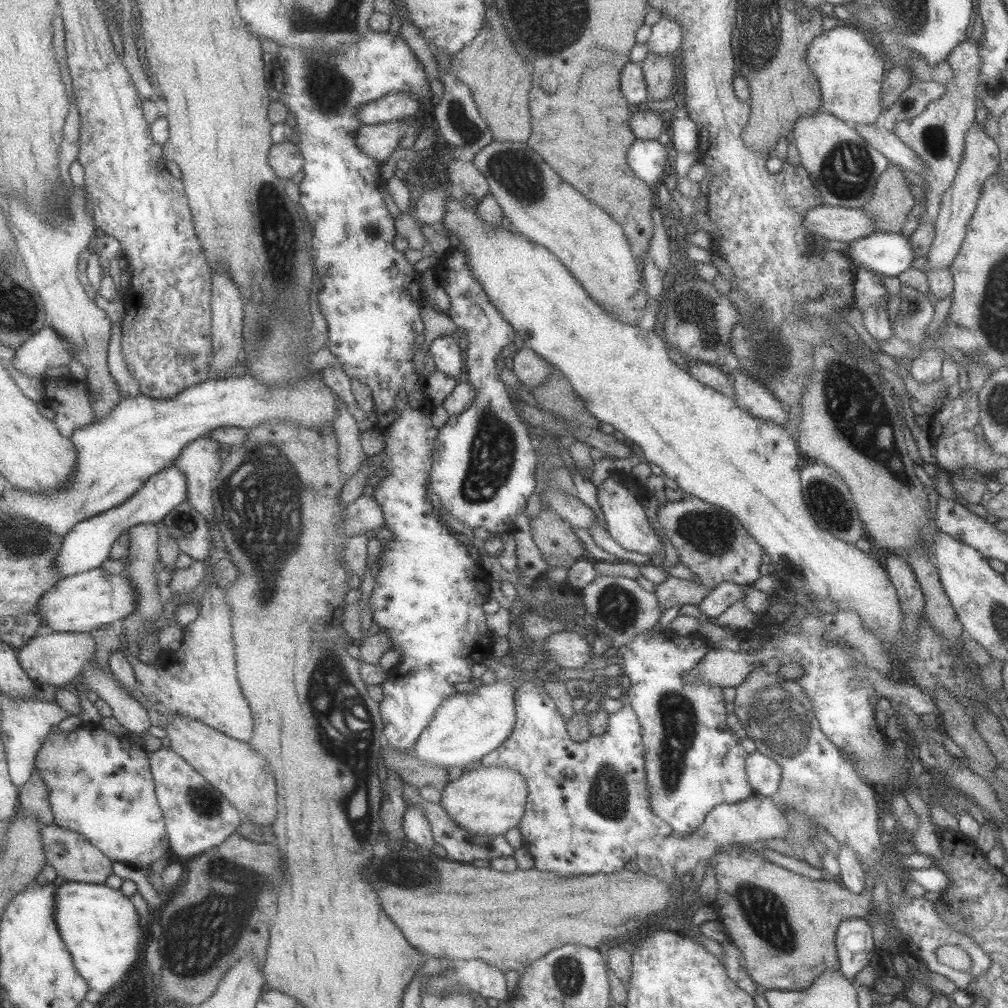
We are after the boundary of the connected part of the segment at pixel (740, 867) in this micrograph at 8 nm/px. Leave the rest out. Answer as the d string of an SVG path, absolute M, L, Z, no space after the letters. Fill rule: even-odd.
M756 846L719 848L707 863L713 868L717 883L715 900L710 904L716 920L725 927L727 940L743 955L746 973L765 990L795 992L807 988L825 969L838 970L834 940L839 922L843 918L862 918L873 910L869 890L853 894L829 878L817 881L789 871L765 859Z

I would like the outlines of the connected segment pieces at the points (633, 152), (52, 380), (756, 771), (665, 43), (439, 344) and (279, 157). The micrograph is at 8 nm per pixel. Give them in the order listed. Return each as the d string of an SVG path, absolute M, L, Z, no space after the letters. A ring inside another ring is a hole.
M635 140L627 150L627 165L635 177L649 186L664 179L666 145L657 140Z
M45 376L43 381L48 388L47 404L55 411L53 422L63 436L70 438L77 429L95 422L87 382L75 378L61 380L58 376Z
M755 750L745 760L748 783L755 794L775 798L782 768L771 758Z
M660 17L650 26L651 32L644 43L647 52L655 56L671 56L681 42L681 29L673 18Z
M451 335L434 338L427 350L434 360L434 368L443 371L447 376L457 379L461 374L461 347Z
M289 140L271 146L267 153L267 162L279 179L292 179L302 171L303 158L297 146Z

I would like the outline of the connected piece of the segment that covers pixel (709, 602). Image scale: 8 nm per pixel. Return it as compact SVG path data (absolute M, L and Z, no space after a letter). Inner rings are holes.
M720 582L709 589L707 596L701 599L697 607L704 618L715 619L732 602L743 600L743 587L744 585L734 582Z

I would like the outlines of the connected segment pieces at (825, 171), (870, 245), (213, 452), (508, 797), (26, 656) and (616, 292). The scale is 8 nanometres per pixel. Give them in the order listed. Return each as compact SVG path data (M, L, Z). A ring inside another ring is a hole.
M821 110L794 122L790 137L799 152L801 166L822 196L823 205L859 209L867 204L877 178L888 168L888 159L873 149L851 124Z
M875 232L848 243L843 252L861 269L877 272L886 277L897 277L910 268L914 259L908 237L901 232Z
M201 435L183 447L173 464L185 477L185 501L207 520L207 525L209 520L215 521L211 491L222 463L220 445L209 435Z
M477 765L470 768L477 768L473 772L464 772L453 781L447 782L440 790L438 804L447 813L447 816L456 823L459 828L471 834L487 836L503 835L509 828L517 827L519 819L523 816L527 787L525 779L509 769L500 767L481 767Z
M55 632L49 636L33 638L18 651L19 661L25 672L39 685L48 684L55 688L76 686L85 664L89 664L89 660L95 660L95 638L91 636L92 633Z
M492 141L473 156L473 165L488 184L488 190L494 196L502 215L509 220L515 231L527 237L531 242L543 246L561 260L561 264L577 278L585 292L615 320L629 326L637 326L643 309L647 306L642 270L637 270L629 244L623 242L623 230L607 214L585 200L577 190L563 182L539 156L521 142Z

